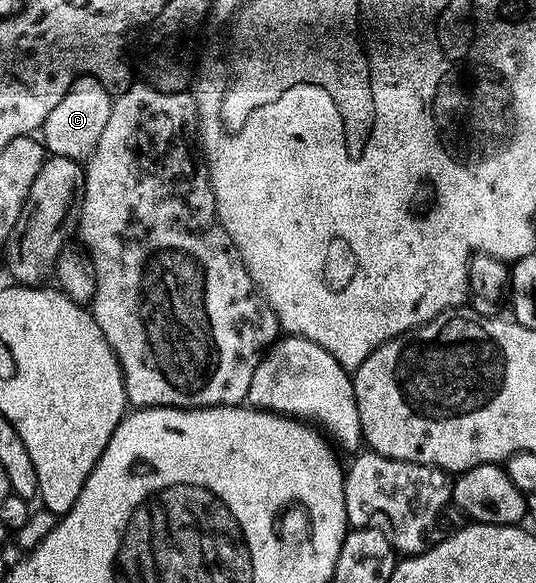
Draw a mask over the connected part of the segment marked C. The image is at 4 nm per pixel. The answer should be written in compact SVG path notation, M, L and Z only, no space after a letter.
M96 74L80 76L72 83L66 98L62 98L62 102L58 102L54 110L50 110L50 118L46 118L42 129L42 143L51 155L81 162L92 159L94 150L102 138L102 130L106 130L114 99L113 93L108 93L109 85L104 85L103 82L105 83Z

